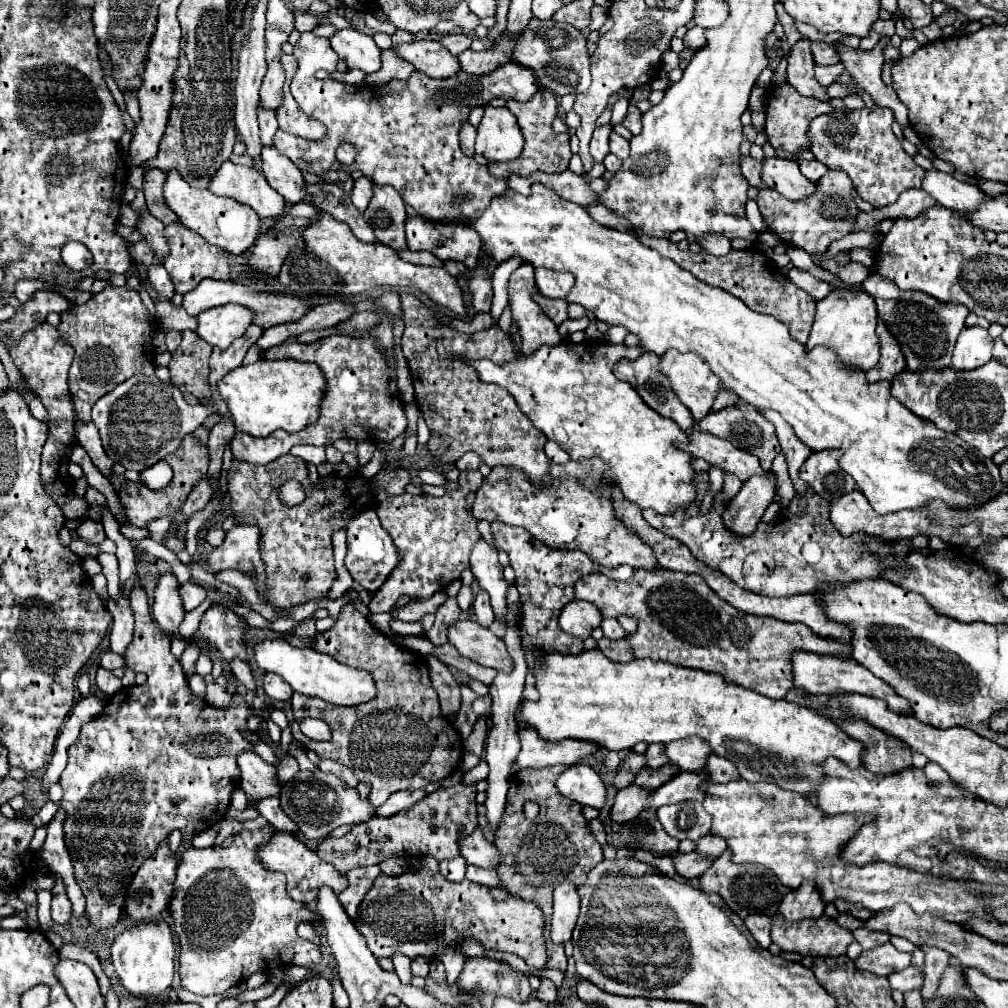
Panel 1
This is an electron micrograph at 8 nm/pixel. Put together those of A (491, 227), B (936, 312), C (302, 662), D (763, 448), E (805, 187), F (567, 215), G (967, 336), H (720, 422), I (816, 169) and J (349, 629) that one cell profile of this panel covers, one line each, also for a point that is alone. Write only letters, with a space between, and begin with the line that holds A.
A F
B
C
D H
E
G
I
J

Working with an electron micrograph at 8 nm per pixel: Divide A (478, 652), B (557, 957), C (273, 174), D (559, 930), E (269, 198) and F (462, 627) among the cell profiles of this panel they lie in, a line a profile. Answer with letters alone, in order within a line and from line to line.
A F
B
C
D
E

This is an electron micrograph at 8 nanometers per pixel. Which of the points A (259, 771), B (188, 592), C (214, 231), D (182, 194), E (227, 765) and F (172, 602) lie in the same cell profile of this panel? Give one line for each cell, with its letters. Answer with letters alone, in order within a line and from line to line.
A
B
C D
E
F

